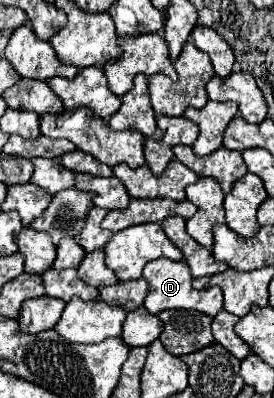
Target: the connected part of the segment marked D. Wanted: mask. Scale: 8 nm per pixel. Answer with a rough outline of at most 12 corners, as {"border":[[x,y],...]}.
{"border":[[183,260],[143,268],[151,314],[183,308],[217,316],[221,288],[195,290]]}

